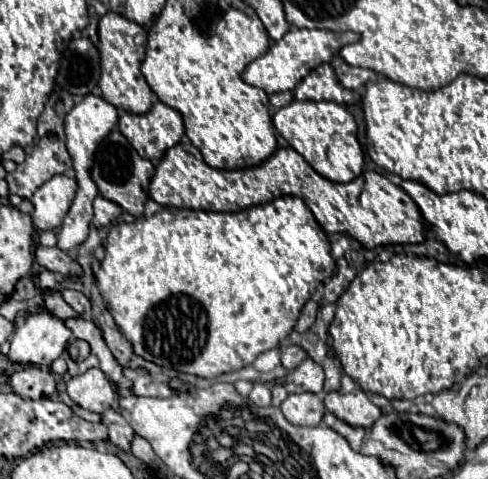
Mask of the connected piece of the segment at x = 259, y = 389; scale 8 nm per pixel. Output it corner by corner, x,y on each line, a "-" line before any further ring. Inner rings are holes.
254,384
250,396
248,396
256,406
270,406
272,404
272,396
270,396
270,388
266,384

